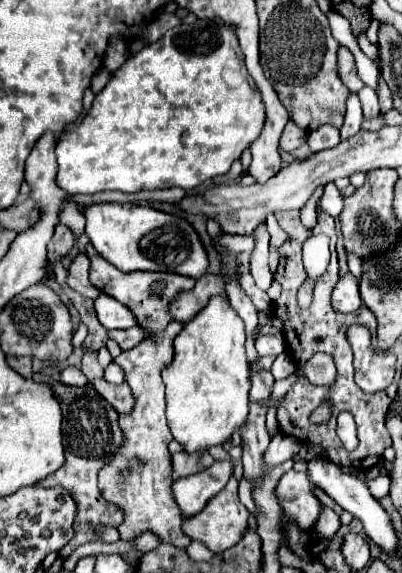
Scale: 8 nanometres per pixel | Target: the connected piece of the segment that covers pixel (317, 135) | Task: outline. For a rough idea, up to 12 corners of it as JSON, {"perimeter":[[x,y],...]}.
{"perimeter":[[323,125],[307,137],[309,149],[329,149],[341,141],[339,129]]}

